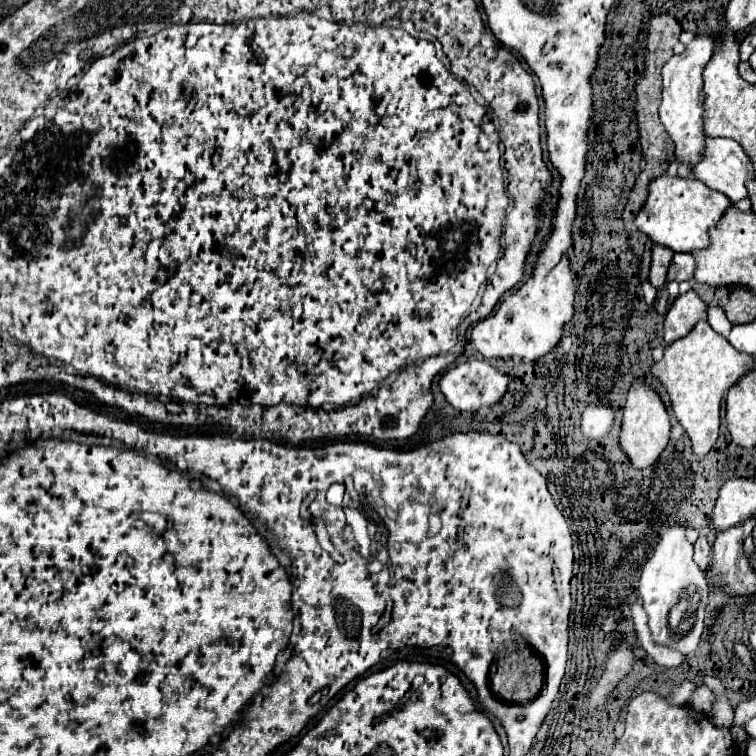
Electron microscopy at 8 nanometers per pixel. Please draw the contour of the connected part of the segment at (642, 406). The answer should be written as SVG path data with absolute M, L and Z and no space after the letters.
M635 381L627 395L627 403L621 419L621 433L619 433L619 445L629 459L629 465L633 469L645 469L653 465L669 443L669 429L671 429L669 415L659 395L653 389L649 389L643 381Z

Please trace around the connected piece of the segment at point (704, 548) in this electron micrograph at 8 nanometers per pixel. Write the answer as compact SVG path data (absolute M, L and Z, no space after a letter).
M699 537L695 541L695 563L705 571L709 565L709 555L711 555L711 545L707 537Z

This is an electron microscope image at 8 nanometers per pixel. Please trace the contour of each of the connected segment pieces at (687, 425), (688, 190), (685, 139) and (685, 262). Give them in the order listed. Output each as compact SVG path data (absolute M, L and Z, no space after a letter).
M701 321L683 339L677 339L665 349L665 357L651 367L651 375L665 387L671 399L673 413L685 433L695 455L705 455L715 445L719 435L721 401L729 387L741 375L755 369L755 357L741 355L729 347L729 341L715 333L707 321Z
M661 175L661 177L651 179L647 191L649 195L641 211L635 215L635 225L653 243L669 247L671 251L703 249L709 243L709 237L707 237L709 227L717 225L717 221L725 213L725 207L731 205L729 199L725 199L725 195L713 189L707 189L697 179Z
M697 33L695 39L685 45L685 51L681 55L673 55L665 67L663 67L663 99L659 105L659 119L671 139L675 141L675 157L689 163L695 163L701 159L701 147L705 141L705 135L701 131L701 83L703 83L703 69L709 63L715 43L709 35Z
M673 253L673 259L669 263L669 271L667 271L667 283L669 281L689 281L693 277L693 267L695 267L695 259L691 253Z

